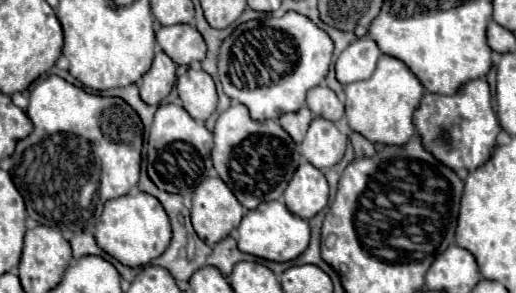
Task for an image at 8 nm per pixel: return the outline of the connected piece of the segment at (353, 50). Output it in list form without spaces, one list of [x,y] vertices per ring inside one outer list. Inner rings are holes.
[[[361,37],[361,39],[353,41],[339,55],[339,59],[335,63],[337,81],[341,85],[347,85],[347,83],[355,83],[355,81],[363,81],[363,79],[371,77],[379,57],[381,57],[381,51],[371,37]]]

